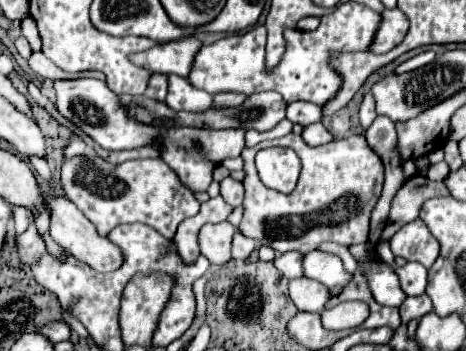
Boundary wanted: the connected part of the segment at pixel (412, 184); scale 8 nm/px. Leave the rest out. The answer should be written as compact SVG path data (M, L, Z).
M414 175L410 177L394 195L392 199L392 207L390 207L390 215L386 219L384 231L380 235L380 241L388 241L392 239L392 235L406 223L410 223L412 219L418 217L420 207L424 201L432 199L432 197L444 197L448 195L448 189L442 181L430 181L424 175Z

